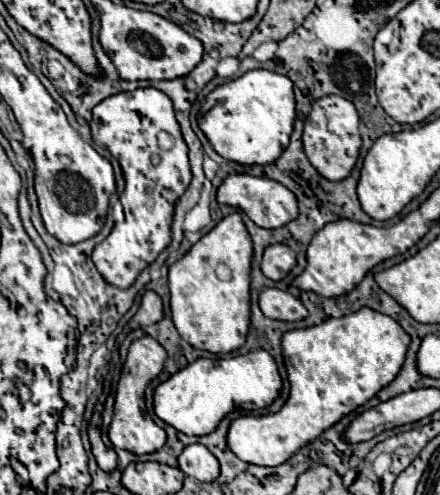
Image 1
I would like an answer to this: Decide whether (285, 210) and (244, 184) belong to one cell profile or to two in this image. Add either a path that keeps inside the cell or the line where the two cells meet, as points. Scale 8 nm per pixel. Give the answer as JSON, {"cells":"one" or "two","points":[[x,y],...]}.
{"cells":"one","points":[[266,197]]}

